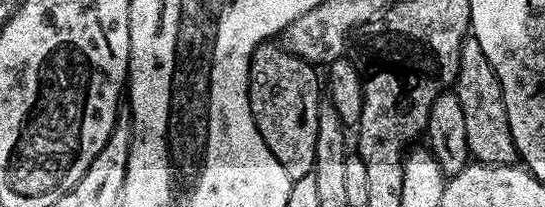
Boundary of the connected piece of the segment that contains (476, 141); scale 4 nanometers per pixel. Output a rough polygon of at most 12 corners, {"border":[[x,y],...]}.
{"border":[[482,44],[460,49],[454,92],[469,155],[511,165],[502,88]]}

